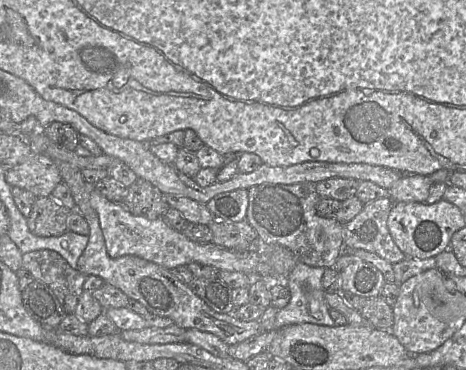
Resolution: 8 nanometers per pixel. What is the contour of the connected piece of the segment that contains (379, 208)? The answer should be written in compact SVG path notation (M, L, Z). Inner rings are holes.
M380 198L364 205L362 211L344 225L344 249L361 249L375 253L396 264L405 259L390 235L388 217L393 205L391 198Z

